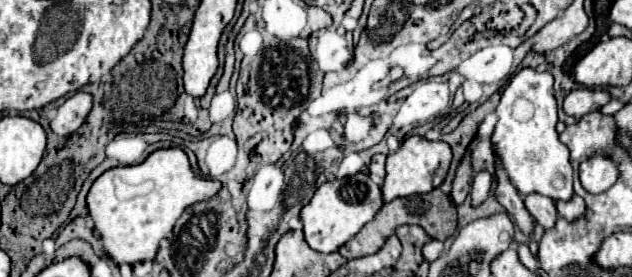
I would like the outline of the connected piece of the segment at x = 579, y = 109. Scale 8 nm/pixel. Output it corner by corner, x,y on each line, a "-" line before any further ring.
577,88
573,90
565,102
563,102
563,110
569,116
575,116
577,120
593,110
599,110
601,106
605,106
611,100
611,94
607,90
587,90
587,88

